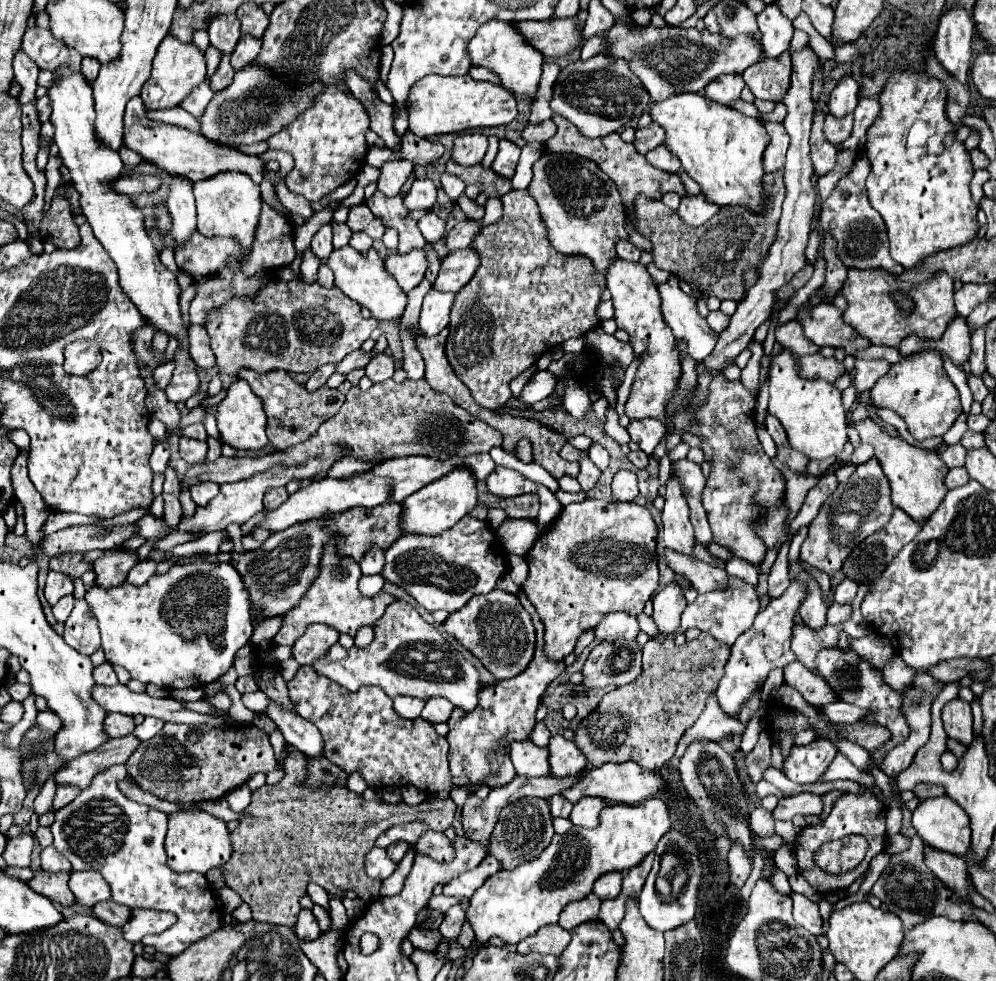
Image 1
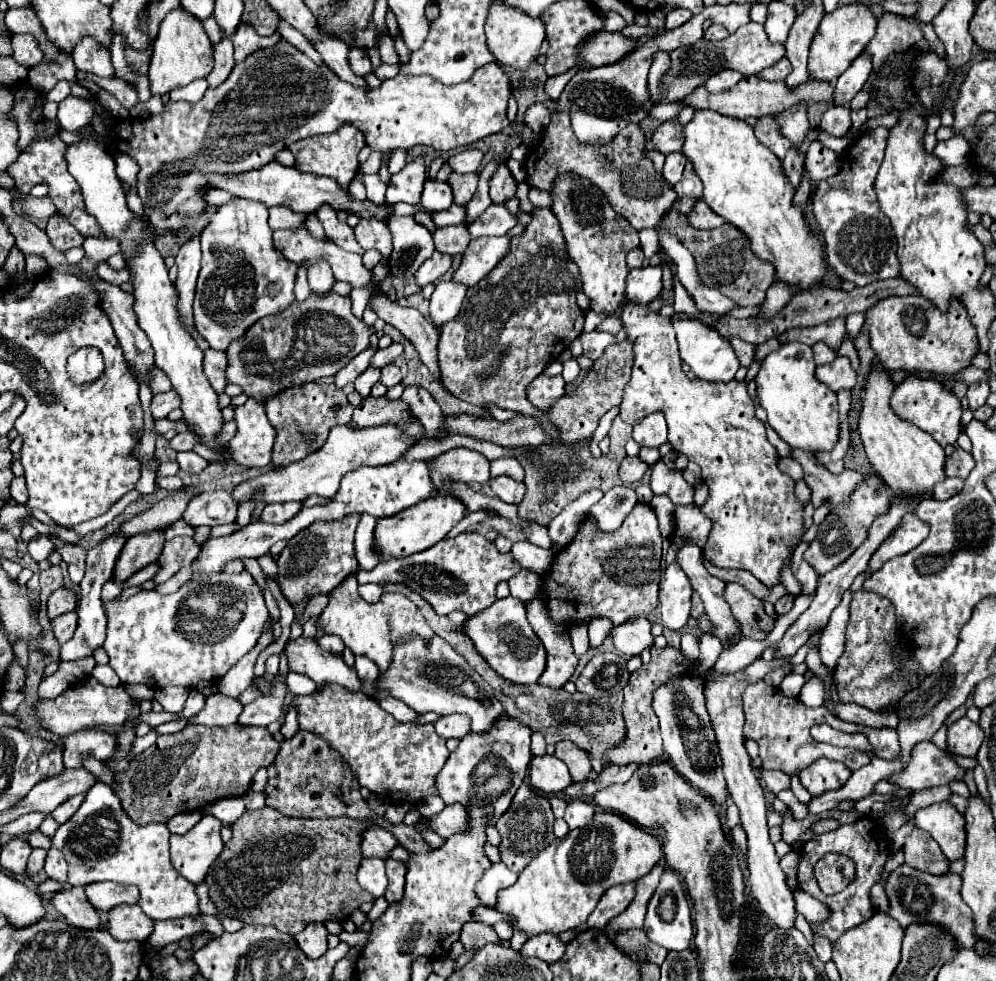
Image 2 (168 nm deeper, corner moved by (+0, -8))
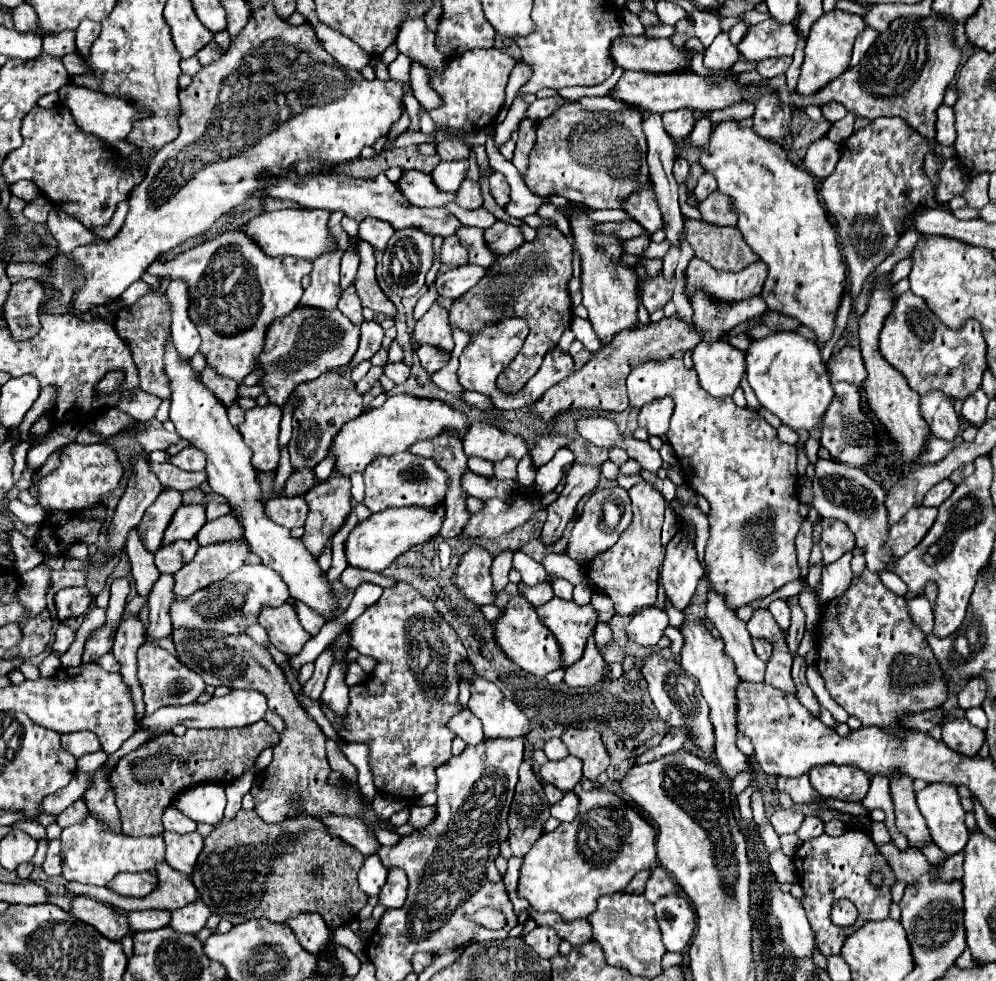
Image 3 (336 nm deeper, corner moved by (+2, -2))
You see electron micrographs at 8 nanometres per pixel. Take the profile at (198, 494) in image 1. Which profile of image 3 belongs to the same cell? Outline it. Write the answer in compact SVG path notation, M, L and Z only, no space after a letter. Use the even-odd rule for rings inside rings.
M182 504L172 522L168 524L164 538L162 538L162 546L174 544L178 540L192 540L196 538L198 530L204 526L206 522L206 510L202 504Z

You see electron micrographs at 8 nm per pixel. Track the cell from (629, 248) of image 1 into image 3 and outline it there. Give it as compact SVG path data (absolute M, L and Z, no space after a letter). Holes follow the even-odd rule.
M642 234L642 236L636 236L636 238L624 240L624 242L622 242L622 248L624 248L624 252L628 252L628 254L640 256L640 254L644 254L644 250L648 248L648 244L650 244L650 236Z

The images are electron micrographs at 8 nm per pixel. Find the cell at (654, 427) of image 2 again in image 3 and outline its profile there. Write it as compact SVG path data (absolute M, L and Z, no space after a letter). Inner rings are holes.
M666 396L666 398L646 404L638 414L638 422L652 436L662 436L668 432L672 412L674 412L674 400L670 396Z

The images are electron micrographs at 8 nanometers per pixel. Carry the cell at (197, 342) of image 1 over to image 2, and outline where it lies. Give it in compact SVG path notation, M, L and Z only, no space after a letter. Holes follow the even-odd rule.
M214 348L204 350L204 374L210 380L210 386L220 394L224 392L224 386L228 384L224 378L226 370L226 354L218 352Z

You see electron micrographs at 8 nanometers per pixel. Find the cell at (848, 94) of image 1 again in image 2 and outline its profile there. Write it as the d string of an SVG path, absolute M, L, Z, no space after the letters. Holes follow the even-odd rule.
M860 54L850 68L838 78L834 88L834 104L836 106L850 106L852 98L862 90L862 84L868 80L872 70L870 54Z

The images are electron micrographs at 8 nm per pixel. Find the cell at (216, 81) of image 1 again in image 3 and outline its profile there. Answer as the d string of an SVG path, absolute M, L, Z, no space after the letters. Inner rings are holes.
M212 40L212 42L208 42L208 44L206 44L206 46L204 46L204 48L202 48L202 50L200 50L196 56L198 56L200 64L202 64L202 66L206 66L208 62L218 60L218 58L222 56L222 50L220 50L220 46L218 46L218 44Z

